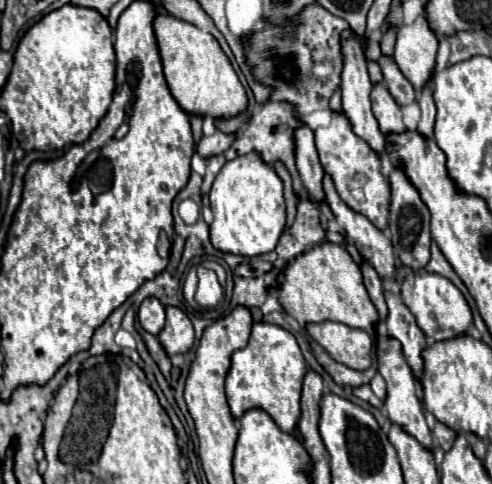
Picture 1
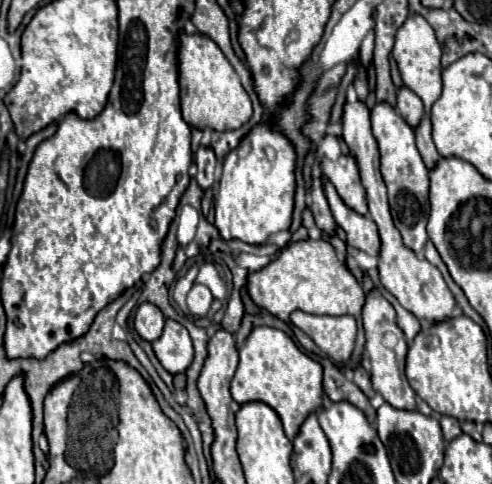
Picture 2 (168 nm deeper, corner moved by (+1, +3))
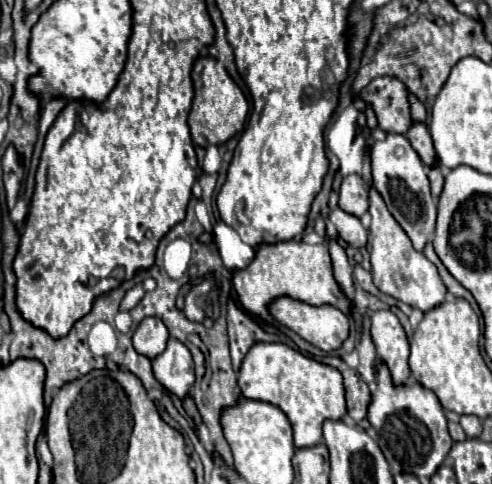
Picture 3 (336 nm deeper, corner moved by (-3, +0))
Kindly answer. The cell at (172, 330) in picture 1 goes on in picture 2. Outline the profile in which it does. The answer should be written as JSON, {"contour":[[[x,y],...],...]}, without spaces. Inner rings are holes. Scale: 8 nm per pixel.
{"contour":[[[166,320],[162,336],[156,342],[152,342],[152,348],[154,346],[156,346],[156,358],[160,360],[164,370],[168,370],[172,376],[184,374],[186,368],[192,364],[194,350],[190,334],[182,324],[174,320]]]}

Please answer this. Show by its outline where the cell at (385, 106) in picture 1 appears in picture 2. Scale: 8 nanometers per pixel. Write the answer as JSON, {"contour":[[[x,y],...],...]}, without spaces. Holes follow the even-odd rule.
{"contour":[[[376,104],[372,110],[372,134],[380,150],[380,172],[388,188],[394,226],[400,230],[404,244],[416,254],[420,254],[428,240],[426,222],[430,216],[430,202],[428,202],[430,182],[428,182],[428,168],[424,166],[414,142],[414,130],[404,122],[404,118],[396,114],[392,106]]]}

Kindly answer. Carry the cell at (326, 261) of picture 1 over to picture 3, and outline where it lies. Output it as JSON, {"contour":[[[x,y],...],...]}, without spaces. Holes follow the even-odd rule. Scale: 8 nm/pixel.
{"contour":[[[284,241],[276,245],[260,245],[254,261],[246,269],[234,271],[232,281],[234,281],[234,287],[238,291],[238,297],[244,309],[264,319],[266,323],[274,323],[274,325],[278,323],[270,315],[270,303],[280,297],[288,297],[288,295],[296,301],[302,301],[314,307],[322,307],[322,305],[338,307],[340,311],[350,313],[352,317],[352,303],[334,279],[332,261],[330,261],[326,243],[308,245],[302,241]]]}

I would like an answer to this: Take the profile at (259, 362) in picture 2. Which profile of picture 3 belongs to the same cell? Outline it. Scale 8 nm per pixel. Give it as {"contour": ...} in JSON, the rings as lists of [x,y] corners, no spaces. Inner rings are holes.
{"contour":[[[254,343],[246,353],[238,371],[238,385],[246,399],[266,401],[280,407],[294,429],[296,447],[312,447],[322,439],[324,419],[340,419],[344,415],[344,387],[340,371],[284,343]]]}

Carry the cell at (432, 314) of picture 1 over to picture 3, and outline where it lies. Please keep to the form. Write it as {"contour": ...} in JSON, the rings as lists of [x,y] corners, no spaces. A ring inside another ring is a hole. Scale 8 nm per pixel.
{"contour":[[[374,187],[370,189],[370,215],[372,215],[372,223],[370,223],[370,247],[372,247],[370,249],[370,261],[372,261],[374,285],[382,293],[392,295],[392,297],[400,299],[402,303],[406,303],[410,307],[416,307],[420,311],[430,311],[434,307],[440,307],[446,299],[446,285],[442,283],[434,263],[428,261],[424,257],[424,253],[420,253],[412,247],[412,241],[408,239],[404,229],[398,225],[398,221],[392,217],[392,213],[388,211],[382,195]],[[396,277],[400,277],[402,283],[398,283]]]}

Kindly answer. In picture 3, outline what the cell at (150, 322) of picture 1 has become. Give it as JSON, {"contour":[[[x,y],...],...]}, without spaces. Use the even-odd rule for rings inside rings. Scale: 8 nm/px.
{"contour":[[[144,317],[134,331],[134,349],[150,359],[166,349],[168,329],[158,317]]]}

